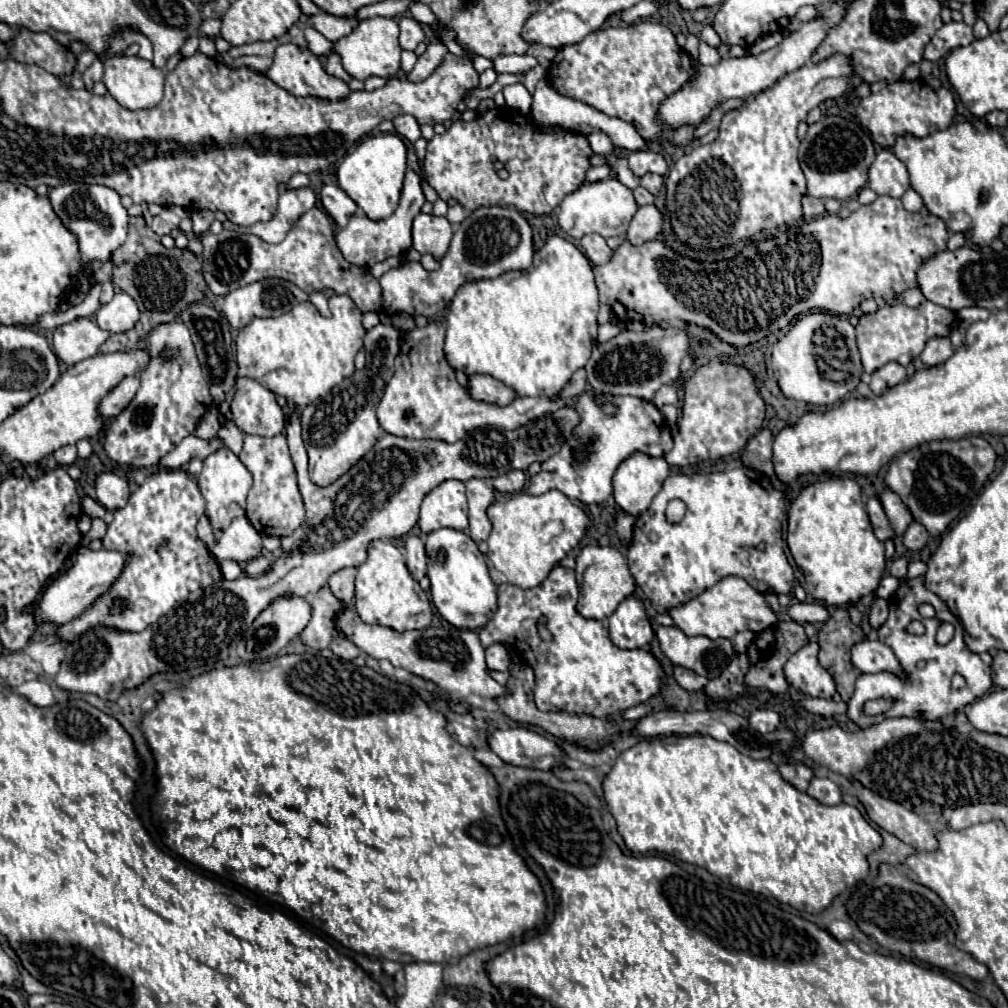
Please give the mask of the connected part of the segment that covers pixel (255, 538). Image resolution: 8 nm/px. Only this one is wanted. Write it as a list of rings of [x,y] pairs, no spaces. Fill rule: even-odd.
[[[236,517],[228,529],[224,529],[210,549],[218,561],[234,559],[238,563],[248,563],[250,559],[260,557],[262,553],[262,537],[252,527],[248,517]]]

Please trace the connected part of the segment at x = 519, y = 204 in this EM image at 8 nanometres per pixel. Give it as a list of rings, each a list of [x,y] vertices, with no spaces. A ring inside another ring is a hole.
[[[508,107],[504,109],[490,109],[482,115],[478,115],[474,121],[454,121],[452,127],[442,133],[434,135],[432,141],[428,141],[426,147],[426,159],[424,159],[424,177],[430,183],[430,187],[438,193],[440,199],[458,201],[464,209],[474,211],[478,207],[492,207],[492,205],[504,205],[514,207],[524,213],[532,215],[550,215],[562,199],[576,191],[586,181],[586,171],[592,167],[588,161],[594,155],[590,149],[588,137],[582,133],[554,133],[554,131],[538,131],[534,125],[528,123],[528,119]],[[494,161],[504,163],[504,169],[508,171],[506,179],[500,179]]]

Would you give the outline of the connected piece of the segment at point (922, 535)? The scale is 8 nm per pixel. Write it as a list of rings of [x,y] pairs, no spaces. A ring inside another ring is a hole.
[[[912,521],[908,525],[906,533],[904,533],[904,545],[914,551],[914,549],[922,549],[926,543],[928,543],[928,531],[926,531],[926,527],[920,525],[920,523],[916,523],[916,521]]]

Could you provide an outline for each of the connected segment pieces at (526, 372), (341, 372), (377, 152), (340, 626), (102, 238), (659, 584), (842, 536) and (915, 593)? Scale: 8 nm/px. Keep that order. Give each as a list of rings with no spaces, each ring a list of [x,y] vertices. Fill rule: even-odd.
[[[554,235],[536,251],[534,267],[509,271],[496,279],[478,279],[464,283],[450,303],[446,317],[444,353],[452,369],[472,375],[492,375],[512,387],[520,397],[558,395],[572,373],[586,365],[597,343],[598,289],[590,261],[566,239]]]
[[[332,295],[330,311],[330,317],[322,317],[318,309],[306,301],[280,317],[254,317],[236,337],[238,377],[256,379],[298,407],[310,405],[316,397],[328,393],[328,389],[354,373],[354,355],[362,349],[366,335],[362,311],[348,295]]]
[[[376,133],[364,137],[356,149],[344,157],[336,175],[338,185],[356,201],[370,219],[390,217],[398,205],[400,189],[406,173],[406,145],[394,133]]]
[[[354,609],[340,611],[334,619],[334,625],[342,635],[346,635],[356,647],[360,647],[370,657],[378,661],[388,659],[394,667],[402,667],[412,675],[424,679],[426,683],[432,683],[434,699],[446,701],[448,707],[456,713],[472,711],[472,705],[468,703],[470,693],[482,699],[498,699],[508,693],[504,685],[490,677],[484,661],[484,647],[476,631],[428,627],[424,631],[398,633],[380,625],[364,625]]]
[[[68,183],[50,189],[48,199],[54,213],[60,217],[64,227],[76,235],[82,263],[106,263],[112,253],[126,243],[128,235],[128,213],[120,203],[120,195],[104,185]]]
[[[736,467],[728,473],[694,473],[694,475],[670,475],[664,481],[662,491],[654,497],[648,511],[636,517],[634,537],[628,547],[628,567],[642,587],[646,597],[652,601],[658,613],[666,613],[670,607],[682,605],[688,599],[698,597],[704,589],[716,581],[736,575],[748,581],[758,593],[790,593],[794,583],[794,571],[782,551],[782,523],[786,519],[786,497],[774,489],[764,473],[748,467]],[[670,499],[682,499],[686,503],[686,515],[680,523],[670,523],[664,517]],[[758,543],[766,543],[766,551],[758,549]]]
[[[828,477],[824,481],[816,481],[800,491],[800,495],[792,501],[787,512],[787,545],[794,557],[794,563],[804,573],[806,591],[820,603],[834,605],[852,605],[860,601],[864,595],[874,593],[882,573],[884,573],[884,543],[880,543],[874,533],[866,513],[866,505],[862,501],[862,489],[854,479],[848,477]]]
[[[916,577],[910,579],[906,583],[902,583],[902,587],[890,597],[890,617],[886,619],[886,623],[878,629],[878,639],[884,641],[886,645],[890,645],[892,649],[896,649],[896,657],[900,661],[900,665],[910,673],[908,679],[898,679],[892,673],[872,673],[872,675],[860,675],[856,681],[856,691],[852,695],[852,699],[848,701],[848,717],[860,727],[866,729],[886,717],[920,717],[920,719],[942,719],[958,709],[962,709],[964,705],[976,701],[978,697],[982,697],[990,687],[992,687],[992,679],[990,679],[990,665],[992,665],[992,657],[990,653],[970,653],[964,645],[962,639],[964,631],[960,621],[948,611],[948,607],[944,605],[944,601],[934,595],[932,591],[928,591],[924,587],[924,579]],[[920,605],[932,605],[936,609],[936,617],[934,619],[924,619],[918,611]],[[910,621],[922,621],[926,625],[926,633],[922,637],[918,635],[910,635],[906,631],[906,627],[910,625]],[[940,621],[948,621],[954,625],[956,633],[954,639],[946,645],[938,645],[936,643],[936,629]],[[954,673],[960,673],[964,679],[968,679],[968,685],[960,691],[954,691],[950,687],[950,679]],[[870,699],[888,699],[892,701],[892,707],[882,713],[882,715],[874,715],[874,717],[866,717],[862,715],[862,705]]]

